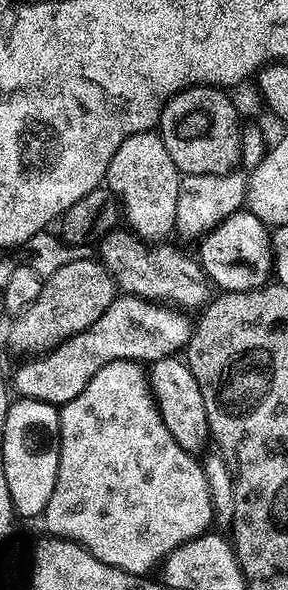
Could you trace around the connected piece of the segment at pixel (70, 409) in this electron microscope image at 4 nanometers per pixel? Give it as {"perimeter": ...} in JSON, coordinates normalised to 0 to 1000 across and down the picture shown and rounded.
{"perimeter":[[[399,612],[368,615],[257,676],[205,688],[208,697],[208,776],[201,778],[201,812],[188,819],[188,839],[174,839],[174,853],[160,853],[146,871],[146,885],[170,905],[188,910],[222,910],[233,917],[264,917],[288,931],[306,931],[313,941],[326,941],[354,954],[382,961],[410,961],[441,971],[524,973],[528,963],[552,959],[569,946],[594,941],[639,917],[670,917],[681,910],[726,902],[733,883],[743,883],[743,861],[736,856],[736,832],[722,824],[722,808],[708,803],[705,786],[681,781],[663,766],[632,759],[611,749],[604,737],[576,724],[576,717],[556,702],[556,692],[542,688],[542,678],[528,675],[528,656],[514,651],[514,634],[503,620],[479,612]]]}

